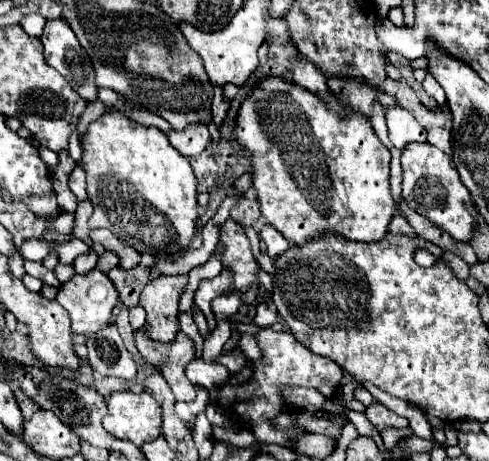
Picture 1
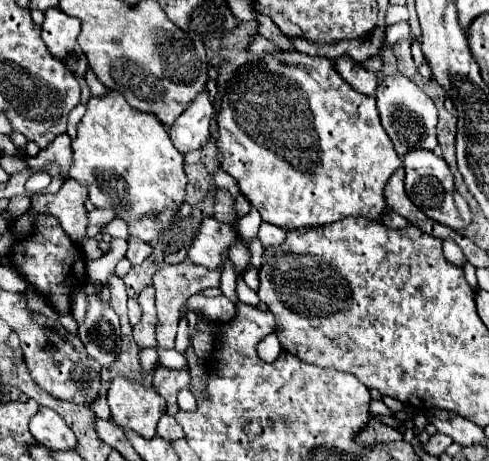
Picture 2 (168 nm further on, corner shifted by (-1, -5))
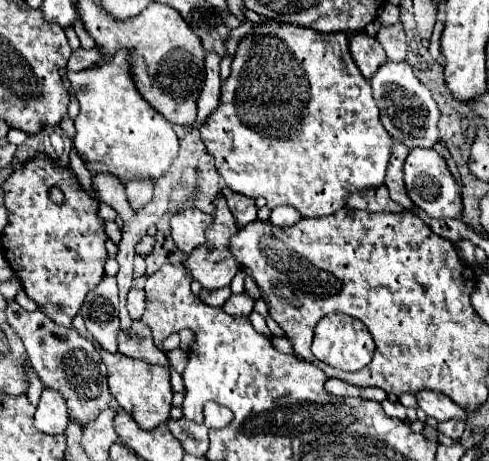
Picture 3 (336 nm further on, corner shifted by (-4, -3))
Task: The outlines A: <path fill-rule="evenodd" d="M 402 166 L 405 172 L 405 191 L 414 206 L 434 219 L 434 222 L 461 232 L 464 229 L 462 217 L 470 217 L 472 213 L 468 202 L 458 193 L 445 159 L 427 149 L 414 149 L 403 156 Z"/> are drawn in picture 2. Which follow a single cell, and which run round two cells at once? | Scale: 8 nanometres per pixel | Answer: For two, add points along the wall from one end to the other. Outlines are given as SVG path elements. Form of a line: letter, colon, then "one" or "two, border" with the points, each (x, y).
A: one

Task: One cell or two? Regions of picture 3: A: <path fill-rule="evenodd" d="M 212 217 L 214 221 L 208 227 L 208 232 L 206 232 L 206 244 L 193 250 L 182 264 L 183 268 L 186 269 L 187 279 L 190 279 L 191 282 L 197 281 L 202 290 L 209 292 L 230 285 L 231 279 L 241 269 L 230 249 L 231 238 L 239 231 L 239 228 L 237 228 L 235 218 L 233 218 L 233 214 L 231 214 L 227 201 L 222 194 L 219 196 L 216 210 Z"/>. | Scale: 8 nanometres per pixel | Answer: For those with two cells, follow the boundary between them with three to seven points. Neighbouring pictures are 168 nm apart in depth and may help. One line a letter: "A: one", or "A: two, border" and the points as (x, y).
A: one

